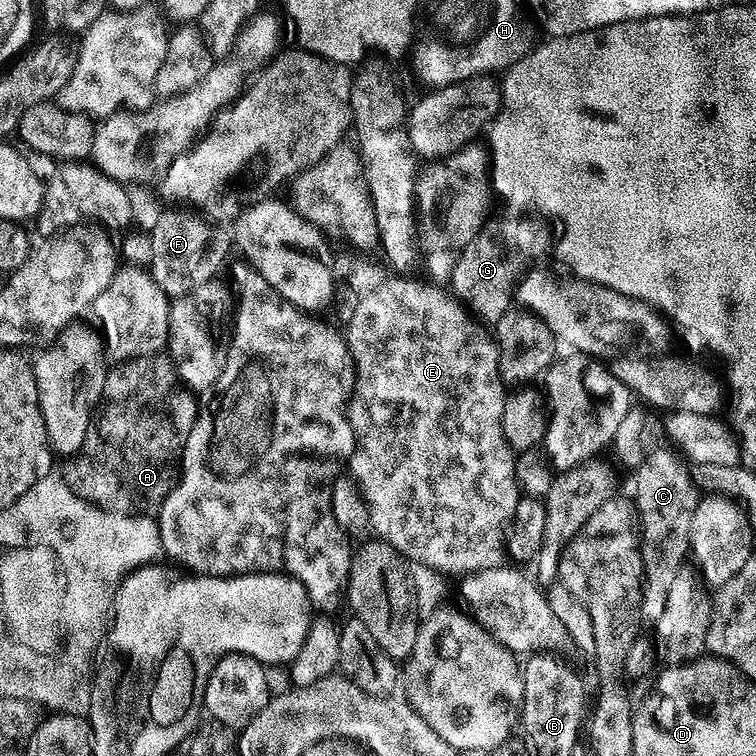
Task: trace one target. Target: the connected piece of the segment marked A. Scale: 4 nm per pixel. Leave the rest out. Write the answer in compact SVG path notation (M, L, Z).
M167 355L138 356L115 365L104 379L104 394L94 413L94 423L79 452L62 469L64 481L78 498L102 509L121 514L152 514L159 509L178 483L186 438L198 415L197 397L178 382Z

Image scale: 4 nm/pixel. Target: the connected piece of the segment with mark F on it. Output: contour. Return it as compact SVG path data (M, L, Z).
M161 211L160 224L149 231L152 256L148 260L148 273L169 298L186 295L213 279L228 254L224 243L212 239L209 221L189 213Z

